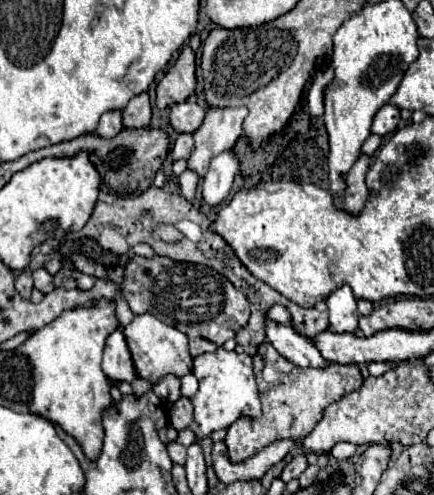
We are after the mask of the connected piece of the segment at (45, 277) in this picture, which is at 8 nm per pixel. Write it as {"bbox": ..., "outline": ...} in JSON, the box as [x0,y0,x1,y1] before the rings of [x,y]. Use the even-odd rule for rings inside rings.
{"bbox":[32,267,55,294],"outline":[[[41,267],[32,273],[34,288],[47,294],[55,289],[53,284],[53,276],[44,268]]]}

